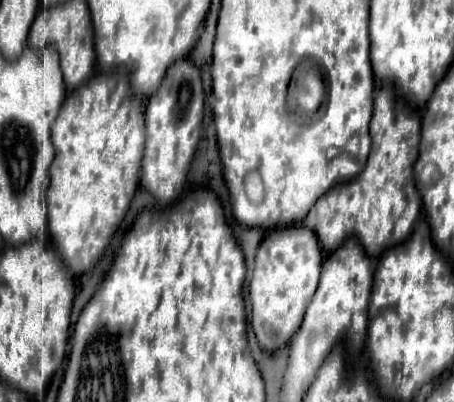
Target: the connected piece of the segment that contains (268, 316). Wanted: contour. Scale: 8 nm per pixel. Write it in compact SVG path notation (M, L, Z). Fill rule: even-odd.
M304 225L272 231L260 243L256 253L256 267L250 281L250 301L252 329L264 351L276 351L284 347L298 331L304 319L304 311L316 291L322 259L324 255L316 233Z

